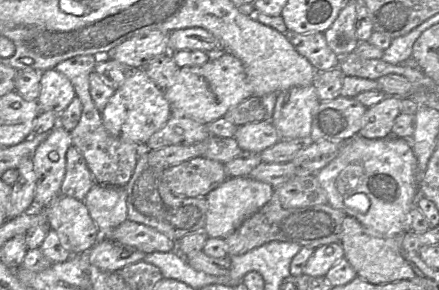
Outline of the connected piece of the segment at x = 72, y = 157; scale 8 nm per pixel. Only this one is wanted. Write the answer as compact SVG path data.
M71 145L66 153L66 173L60 194L83 201L95 184L95 179L83 155L74 145Z

